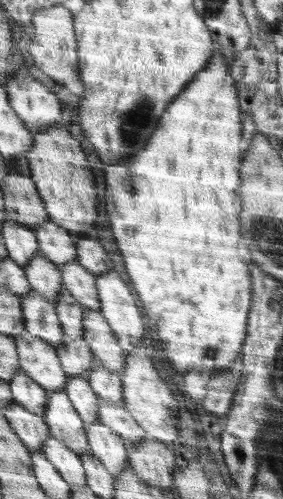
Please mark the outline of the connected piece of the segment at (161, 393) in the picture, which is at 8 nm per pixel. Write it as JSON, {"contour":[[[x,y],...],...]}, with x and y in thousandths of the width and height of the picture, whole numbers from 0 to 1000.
{"contour":[[[519,701],[445,707],[452,707],[449,727],[431,749],[445,816],[523,872],[601,894],[629,874],[629,858],[622,858],[629,812],[601,784],[601,772],[551,747]]]}

